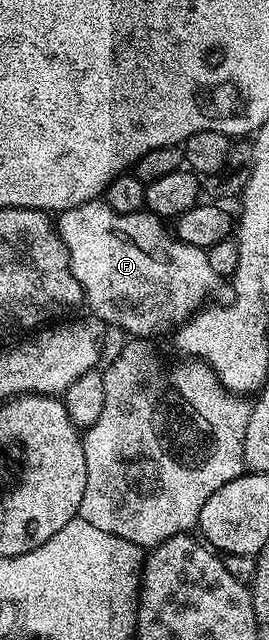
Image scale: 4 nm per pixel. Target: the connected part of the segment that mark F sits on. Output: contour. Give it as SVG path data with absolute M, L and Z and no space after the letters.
M98 197L87 201L83 205L75 205L75 209L67 209L60 212L56 216L55 226L57 236L63 241L63 245L69 254L69 268L75 277L75 281L79 281L79 285L85 294L85 303L90 307L92 314L96 316L102 324L110 323L113 327L118 327L121 331L126 331L129 337L149 337L145 335L153 335L156 331L161 331L164 327L172 328L174 325L180 325L189 318L190 315L202 310L206 306L209 294L216 289L220 283L223 283L222 276L215 273L215 269L211 269L211 265L207 265L207 250L204 247L196 247L195 245L187 245L183 241L179 241L171 234L164 222L158 219L156 215L150 215L148 211L142 209L133 213L123 213L120 215L115 209L108 206L104 198Z

